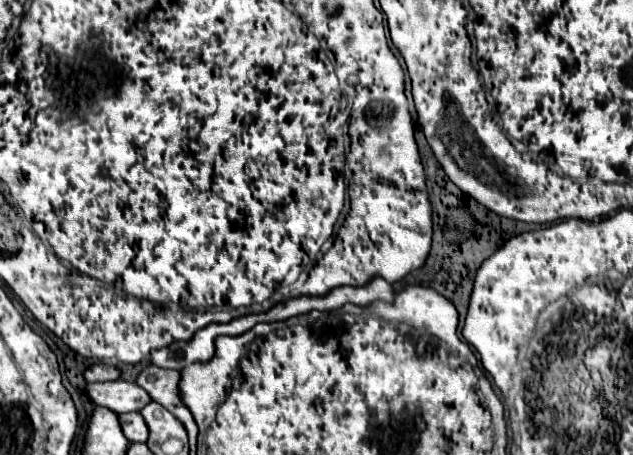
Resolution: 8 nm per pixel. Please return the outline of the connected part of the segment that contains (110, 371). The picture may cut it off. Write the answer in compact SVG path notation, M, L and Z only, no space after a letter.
M95 364L91 368L87 368L83 372L83 378L87 382L107 382L107 380L117 380L119 378L119 370L115 366L107 366L107 364Z

